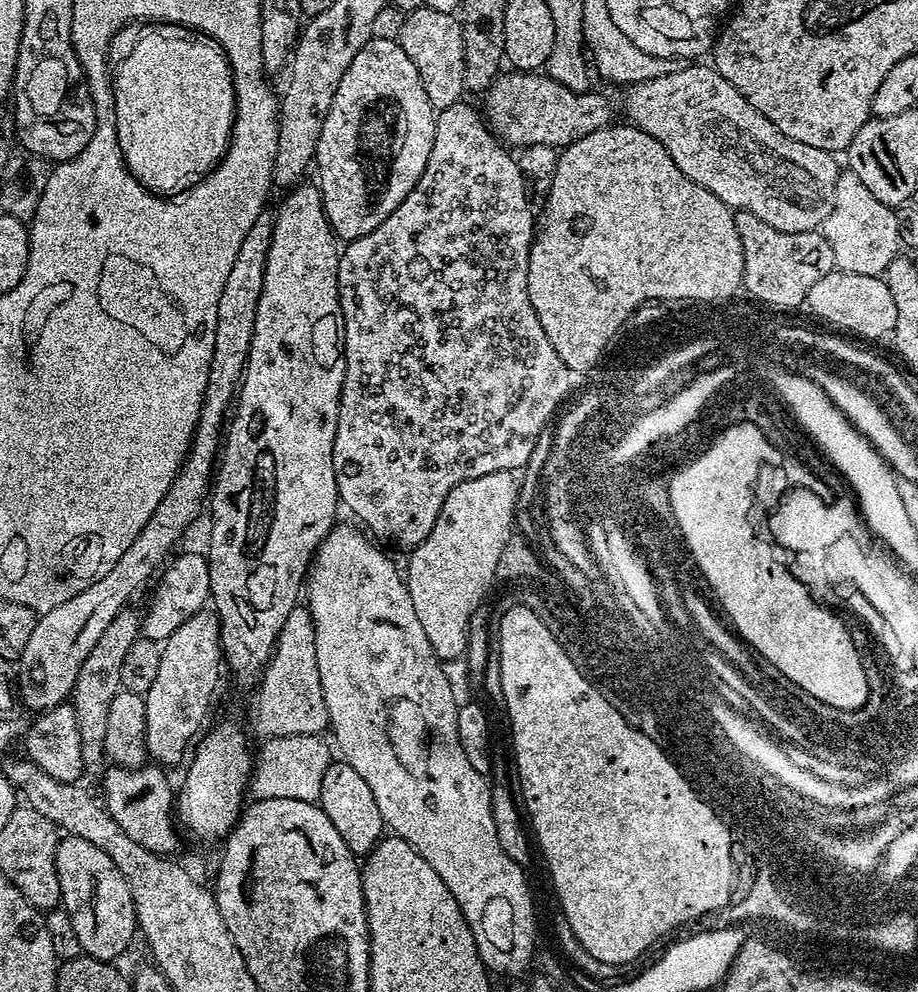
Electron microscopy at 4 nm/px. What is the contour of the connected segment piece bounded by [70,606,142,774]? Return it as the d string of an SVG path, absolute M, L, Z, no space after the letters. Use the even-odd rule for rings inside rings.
M125 606L120 613L106 626L102 638L98 638L94 650L86 654L86 662L82 662L82 670L78 670L78 678L74 682L74 690L70 703L76 721L78 722L78 738L82 738L82 762L85 773L99 773L105 763L104 747L106 746L106 725L110 715L110 702L122 691L122 662L126 658L130 646L141 639L142 616L138 611L131 612L131 607Z

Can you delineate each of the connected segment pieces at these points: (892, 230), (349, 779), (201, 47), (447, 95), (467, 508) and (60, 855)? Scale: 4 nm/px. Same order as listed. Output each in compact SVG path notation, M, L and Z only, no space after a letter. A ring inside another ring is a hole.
M844 170L840 173L838 190L834 194L834 210L825 218L822 231L834 250L836 268L842 272L883 277L890 262L894 262L894 258L901 255L902 252L898 218L895 211L889 205L878 202L878 198L874 198L874 194L870 194L870 190L866 190L862 178L858 178L858 174L854 174L850 170Z
M332 762L322 777L321 794L318 801L320 809L330 818L334 830L342 837L342 842L350 846L350 850L358 858L363 858L374 850L374 846L386 832L382 818L382 810L378 810L378 802L374 802L374 794L365 780L354 770L354 766L343 762Z
M167 22L145 23L138 42L134 46L134 51L126 57L126 62L115 65L112 76L112 97L114 98L114 118L116 119L116 144L120 147L120 157L124 159L124 167L143 188L147 188L153 194L187 192L220 163L221 158L228 150L232 139L232 123L236 120L236 88L232 85L232 67L228 65L228 56L222 50L220 43L197 28L189 28L186 24Z
M426 7L409 12L402 22L402 34L398 42L402 50L406 50L406 58L414 62L414 70L418 70L418 78L422 78L426 98L430 98L433 109L454 106L465 99L464 39L459 19L455 15L442 14L439 10Z
M472 480L458 482L458 486L454 486L454 490L450 490L450 494L446 496L446 502L438 514L438 522L434 522L434 530L430 530L423 542L411 549L408 572L406 568L410 602L414 602L414 614L418 614L418 622L422 622L422 631L426 638L430 638L434 654L442 662L455 660L457 652L464 647L469 612L485 603L484 595L497 579L498 560L507 540L514 533L513 526L516 524L516 514L510 514L510 522L506 522L506 514L506 510L480 512L480 526L476 526L476 483Z
M65 835L61 839L56 851L56 869L62 907L70 914L70 922L74 922L81 953L96 960L115 961L115 956L122 955L138 936L134 898L130 898L126 878L118 874L118 866L98 846L77 836Z

